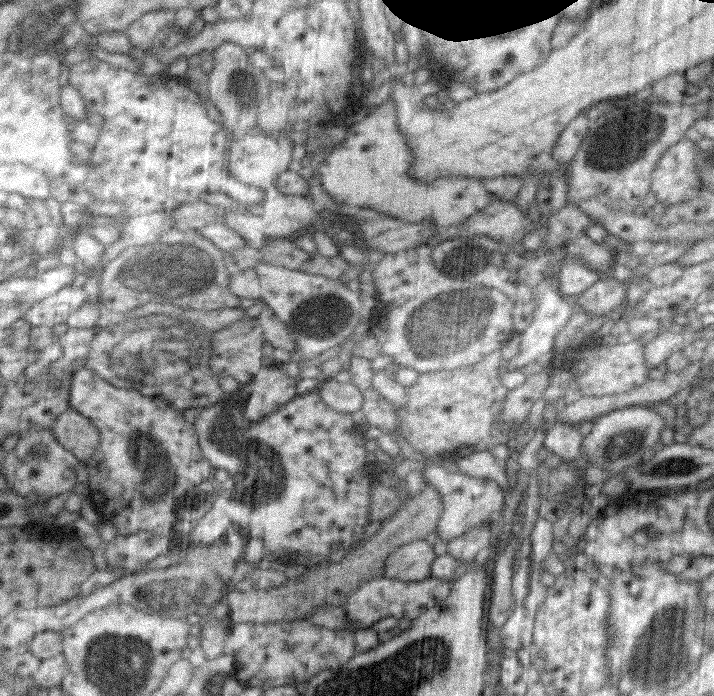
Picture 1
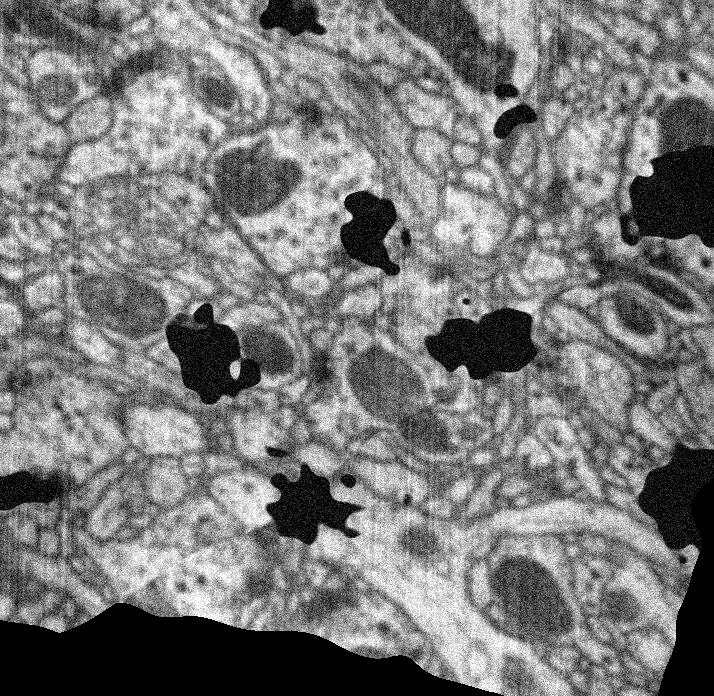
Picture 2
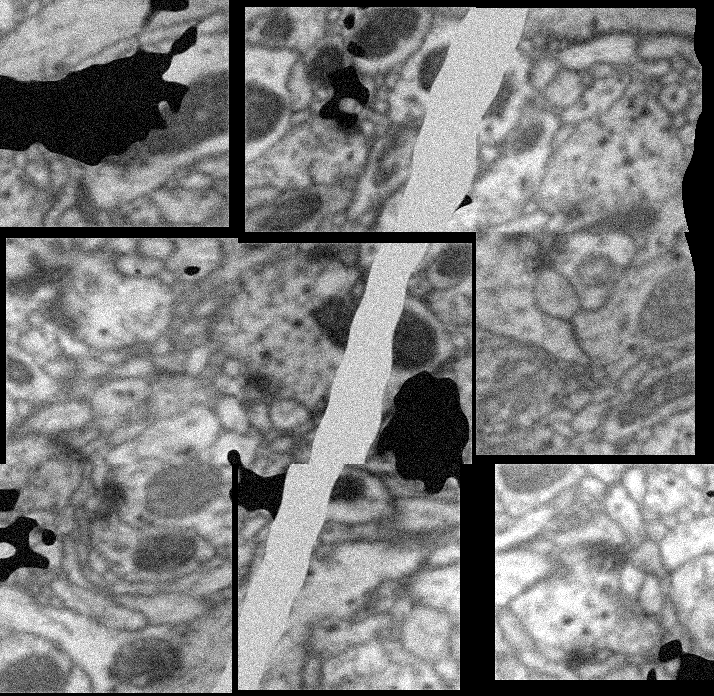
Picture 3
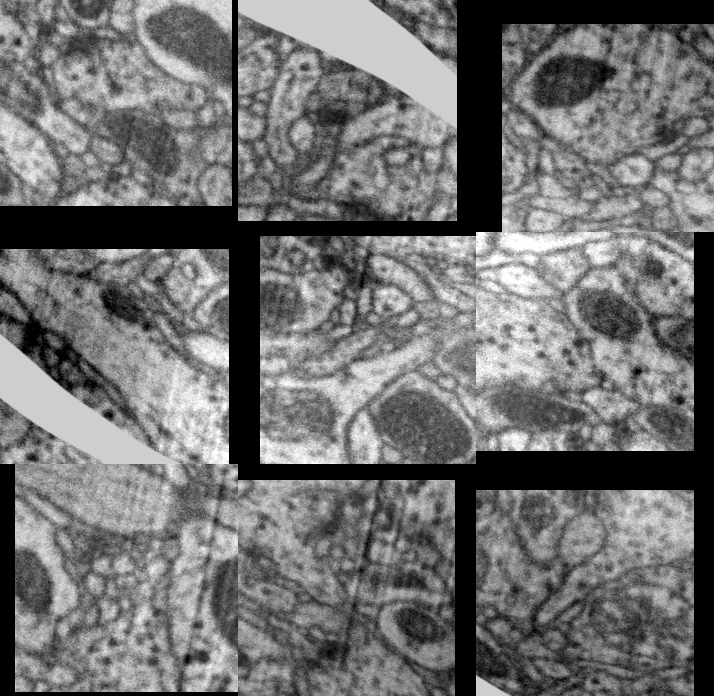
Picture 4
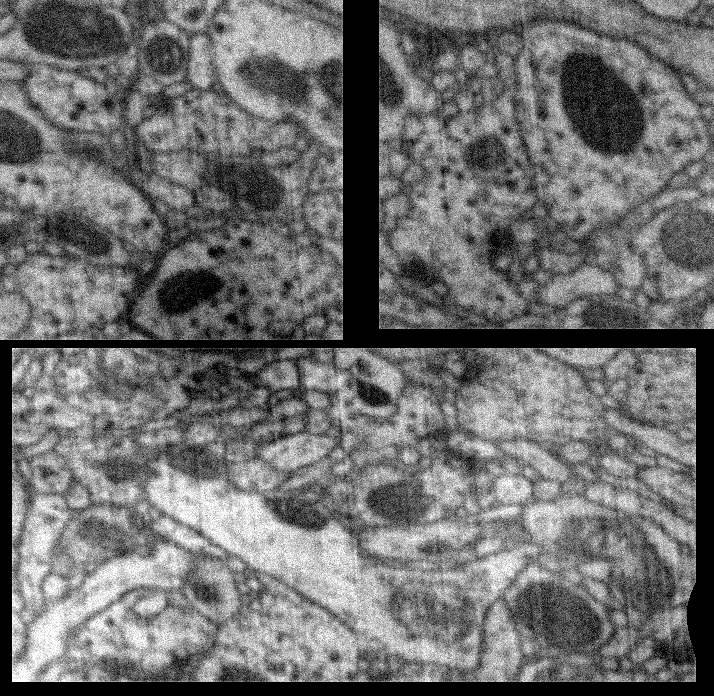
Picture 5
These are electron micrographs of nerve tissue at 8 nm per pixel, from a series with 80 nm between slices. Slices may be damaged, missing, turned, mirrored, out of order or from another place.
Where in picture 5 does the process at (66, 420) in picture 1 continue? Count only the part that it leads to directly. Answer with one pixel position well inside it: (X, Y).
(6, 319)

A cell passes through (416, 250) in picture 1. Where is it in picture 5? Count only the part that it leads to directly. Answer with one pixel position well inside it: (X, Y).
(419, 423)

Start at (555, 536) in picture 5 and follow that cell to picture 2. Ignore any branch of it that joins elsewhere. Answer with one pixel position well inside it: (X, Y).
(637, 598)

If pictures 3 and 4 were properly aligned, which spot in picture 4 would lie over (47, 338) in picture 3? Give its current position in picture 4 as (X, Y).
(331, 549)

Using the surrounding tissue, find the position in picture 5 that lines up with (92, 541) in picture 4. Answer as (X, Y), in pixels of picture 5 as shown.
(437, 39)

